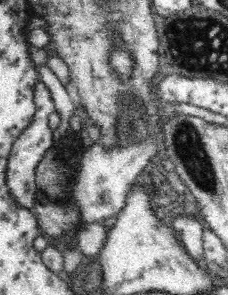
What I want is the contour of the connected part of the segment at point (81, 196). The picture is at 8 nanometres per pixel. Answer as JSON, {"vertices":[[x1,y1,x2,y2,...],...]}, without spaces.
{"vertices":[[148,137,145,141,131,143,127,148,105,148,101,144,91,144,83,152,72,193,79,202,85,223,103,221,106,217,116,215,124,204,129,186,157,152,155,147,155,142]]}

